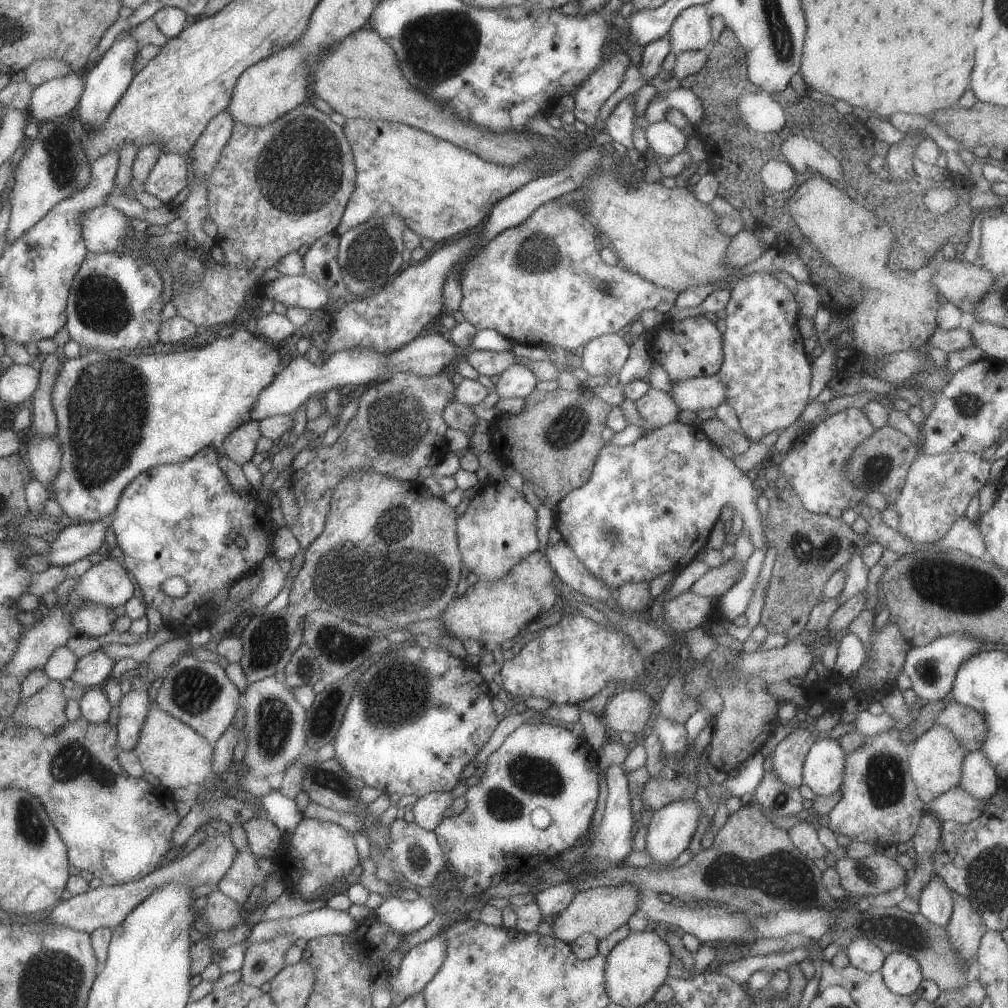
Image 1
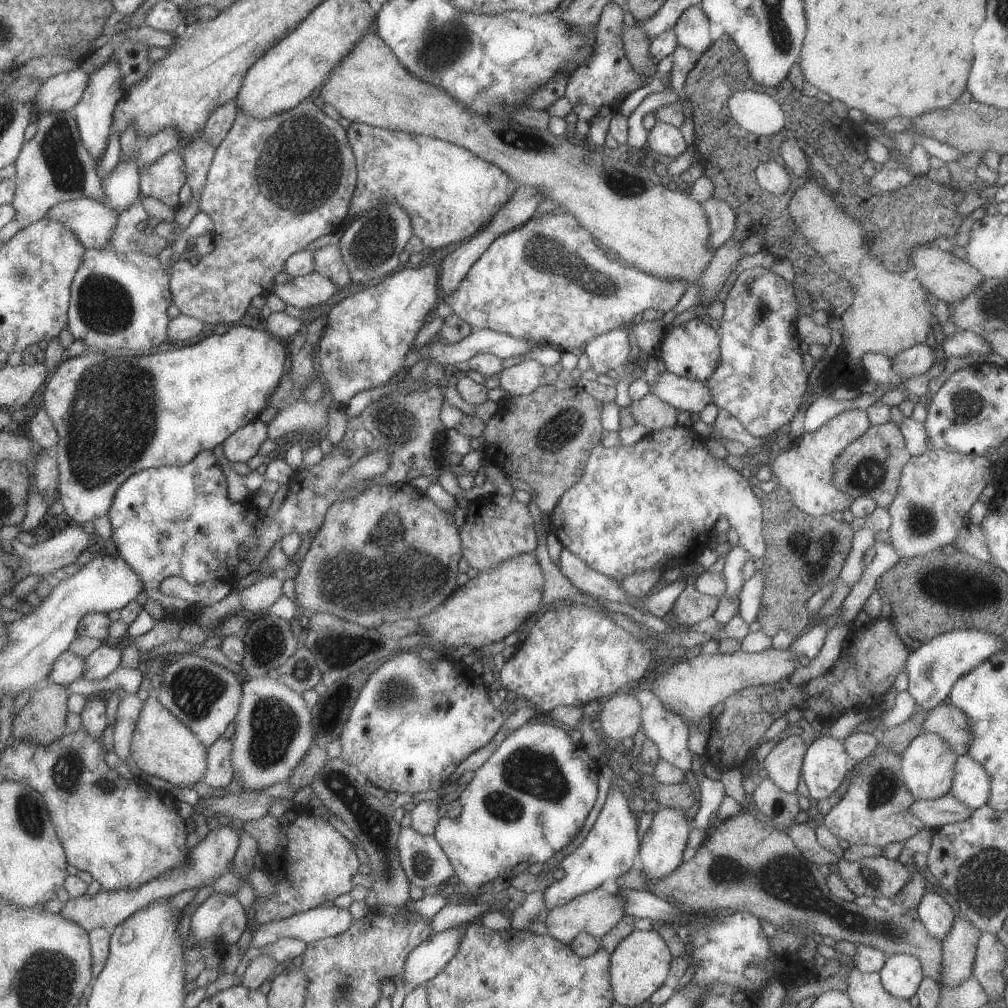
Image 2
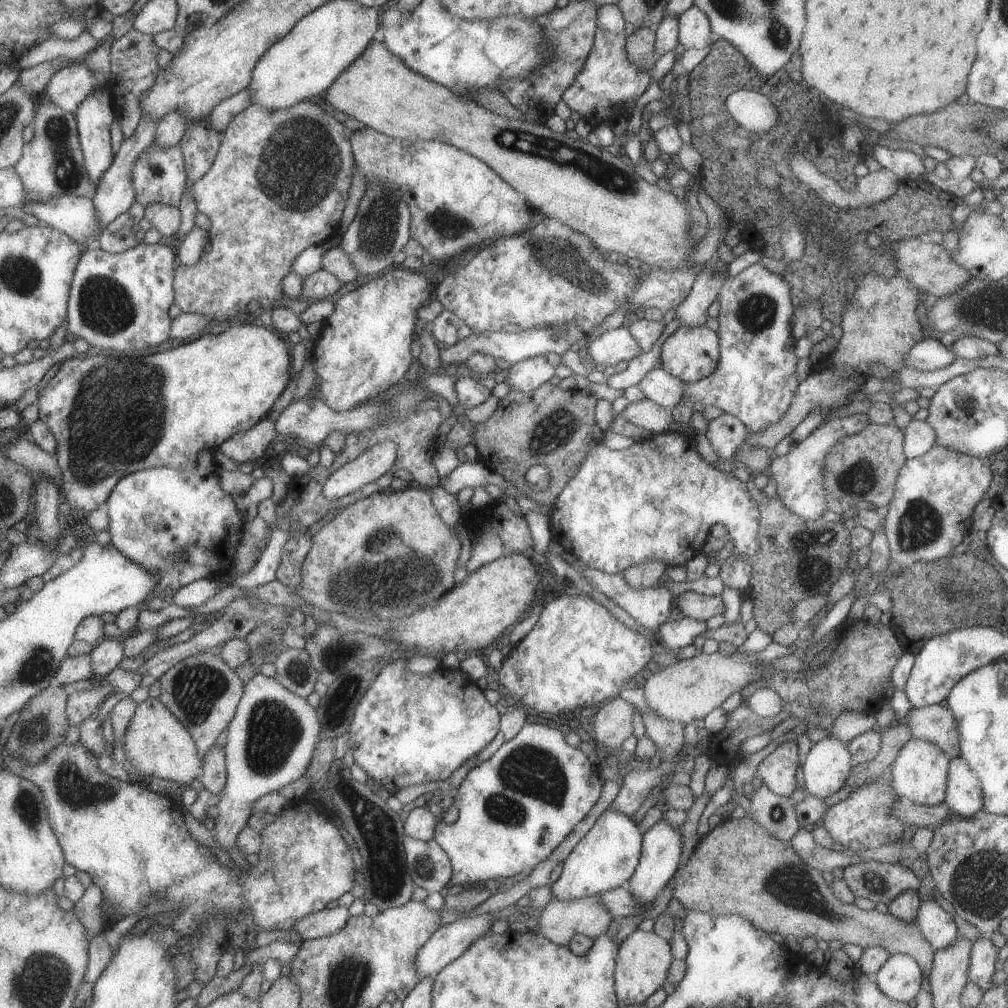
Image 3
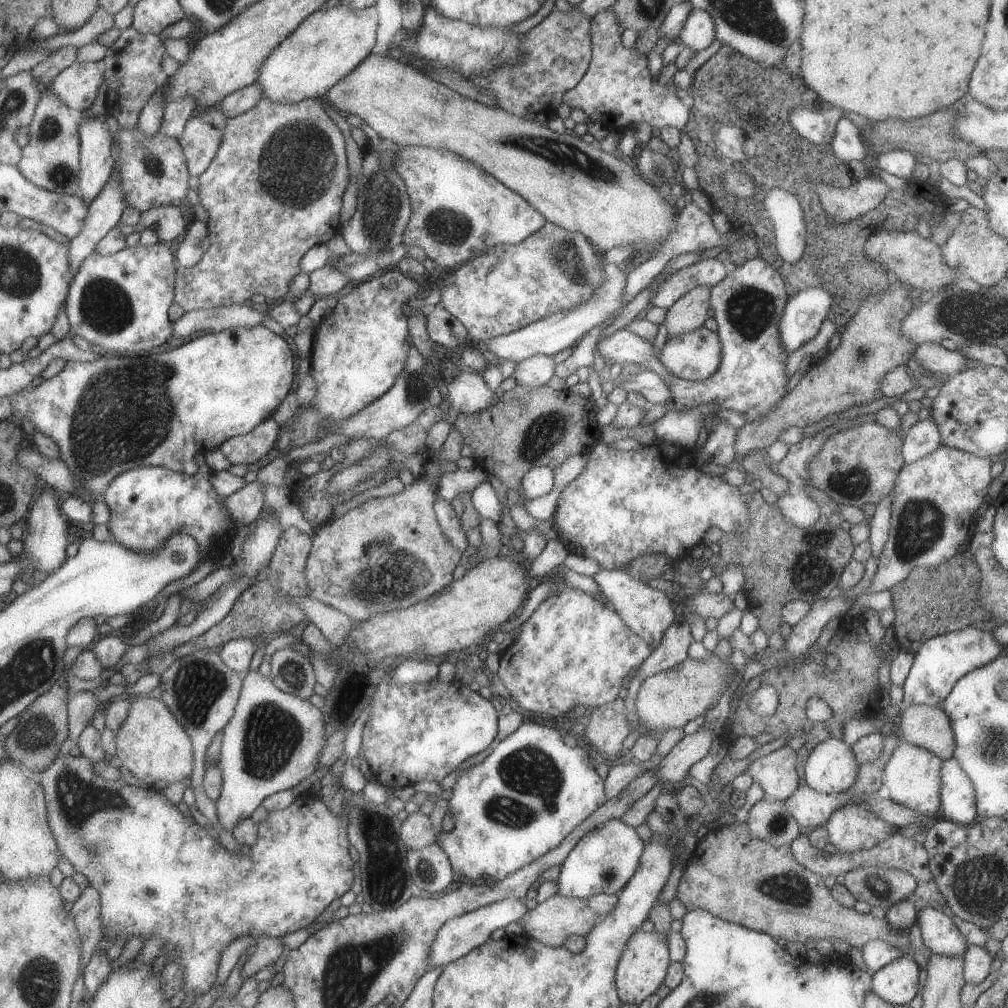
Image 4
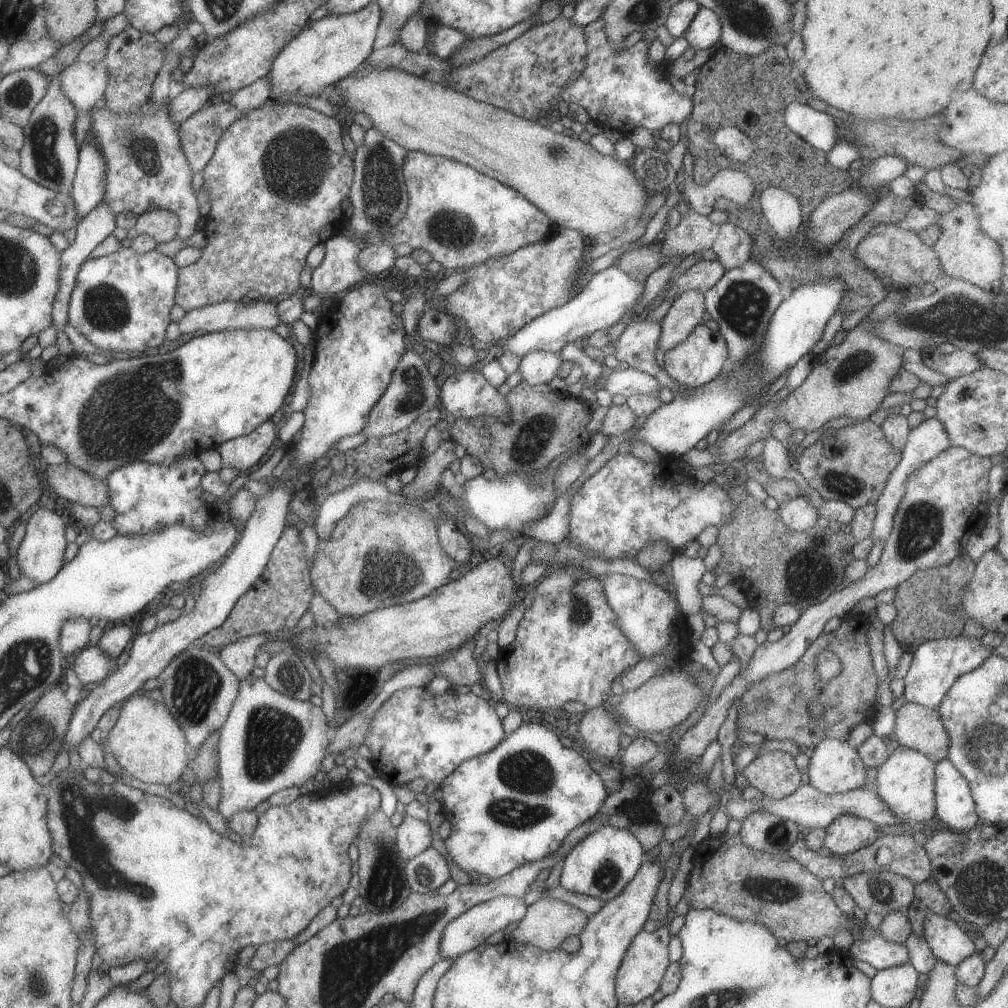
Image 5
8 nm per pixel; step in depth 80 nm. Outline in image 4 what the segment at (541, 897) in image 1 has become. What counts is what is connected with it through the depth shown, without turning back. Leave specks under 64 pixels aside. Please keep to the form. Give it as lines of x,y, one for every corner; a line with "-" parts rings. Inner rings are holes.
608,819
589,830
567,854
557,878
557,894
567,898
585,899
597,894
618,894
633,876
644,842
631,826
619,819

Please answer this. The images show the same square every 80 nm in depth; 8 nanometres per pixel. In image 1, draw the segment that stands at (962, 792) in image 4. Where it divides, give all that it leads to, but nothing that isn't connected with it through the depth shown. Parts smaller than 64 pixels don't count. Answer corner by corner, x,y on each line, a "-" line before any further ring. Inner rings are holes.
981,750
968,752
963,756
957,786
965,790
971,798
987,803
998,789
997,780
991,764
985,760
985,754

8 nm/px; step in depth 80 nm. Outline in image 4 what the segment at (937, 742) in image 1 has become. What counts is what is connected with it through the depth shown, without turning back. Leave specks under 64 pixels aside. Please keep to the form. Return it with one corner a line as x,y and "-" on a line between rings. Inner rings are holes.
909,743
895,745
891,757
883,766
881,793
885,798
893,800
895,804
901,804
923,816
934,815
940,808
939,768
941,768
941,762
940,758
925,748
919,748
919,746

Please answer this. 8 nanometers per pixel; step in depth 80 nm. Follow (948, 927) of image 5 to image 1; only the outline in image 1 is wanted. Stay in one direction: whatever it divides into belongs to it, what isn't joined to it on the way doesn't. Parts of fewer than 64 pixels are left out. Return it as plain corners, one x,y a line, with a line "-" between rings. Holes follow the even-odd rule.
933,874
929,884
921,890
918,906
919,914
933,926
946,928
952,914
954,893
947,888
947,884

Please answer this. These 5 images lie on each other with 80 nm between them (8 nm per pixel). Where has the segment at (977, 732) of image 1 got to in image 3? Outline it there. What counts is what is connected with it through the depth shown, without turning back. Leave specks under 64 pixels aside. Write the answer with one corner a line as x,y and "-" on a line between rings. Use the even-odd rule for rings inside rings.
944,703
911,708
903,720
912,739
935,744
947,758
959,757
957,724

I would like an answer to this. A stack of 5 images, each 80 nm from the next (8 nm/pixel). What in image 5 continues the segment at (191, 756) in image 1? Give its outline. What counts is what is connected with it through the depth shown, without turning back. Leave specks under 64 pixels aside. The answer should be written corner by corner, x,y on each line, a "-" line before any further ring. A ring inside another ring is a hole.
141,693
128,697
119,708
116,724
105,734
105,751
113,755
126,777
165,786
183,777
191,760
190,751
181,728
169,715
167,708
162,703
145,698

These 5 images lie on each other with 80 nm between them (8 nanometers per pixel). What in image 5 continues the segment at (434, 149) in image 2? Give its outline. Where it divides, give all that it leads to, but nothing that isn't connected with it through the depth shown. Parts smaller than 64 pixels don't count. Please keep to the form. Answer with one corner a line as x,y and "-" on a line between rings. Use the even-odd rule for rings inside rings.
407,151
402,176
406,185
407,209
401,220
383,234
383,240
391,247
405,243
412,250
425,250
447,272
467,270
469,266
481,264
483,260
489,260
493,256
509,256
517,248
547,240
553,232
551,220
537,206
533,206
529,200
505,184
484,176
461,162
420,151

